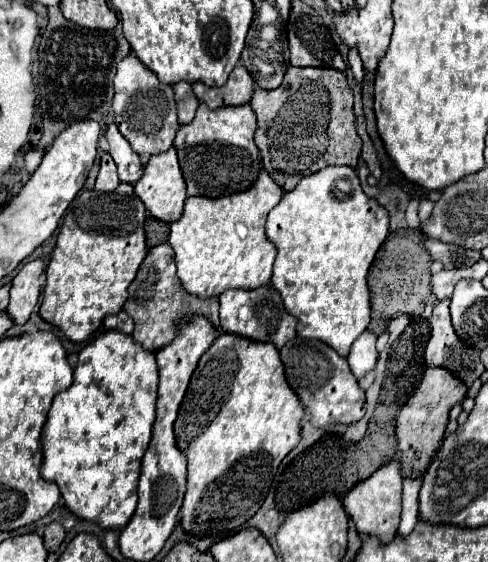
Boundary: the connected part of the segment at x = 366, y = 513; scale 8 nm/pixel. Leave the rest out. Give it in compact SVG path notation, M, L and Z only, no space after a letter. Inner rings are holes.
M398 460L388 462L378 468L368 480L356 484L344 496L344 508L354 522L354 528L362 536L372 536L380 540L380 544L390 544L396 538L396 530L400 524L400 506L402 506L402 476Z

